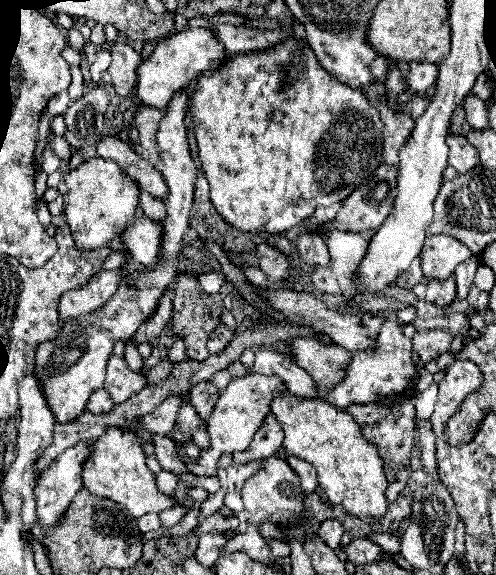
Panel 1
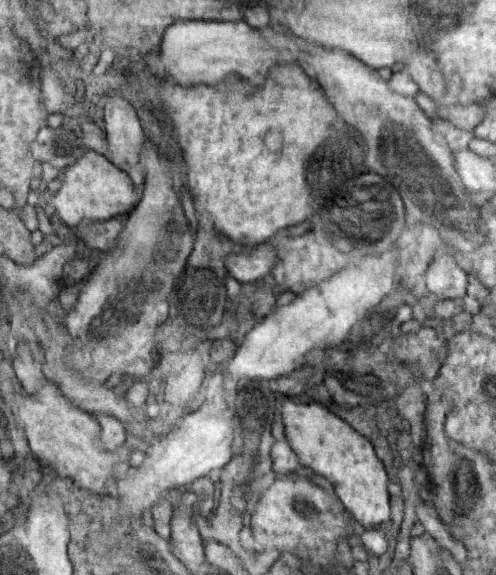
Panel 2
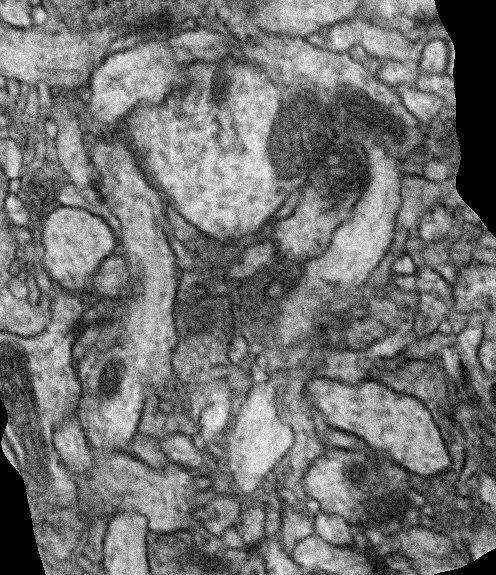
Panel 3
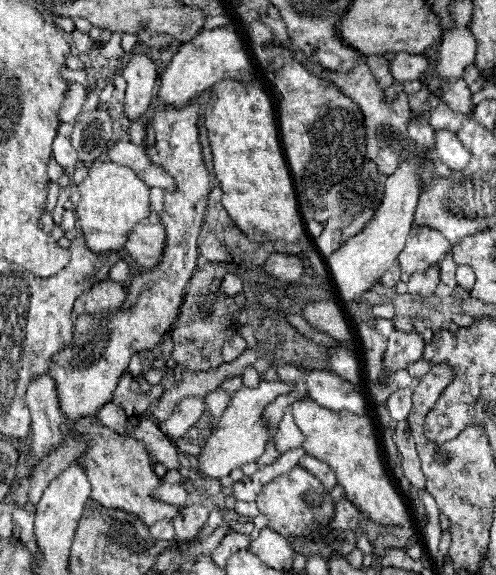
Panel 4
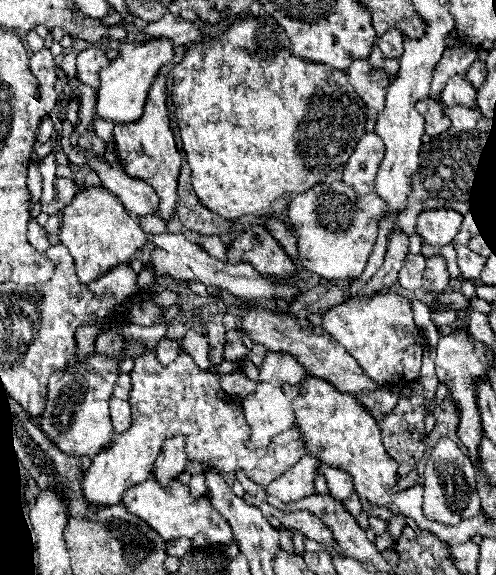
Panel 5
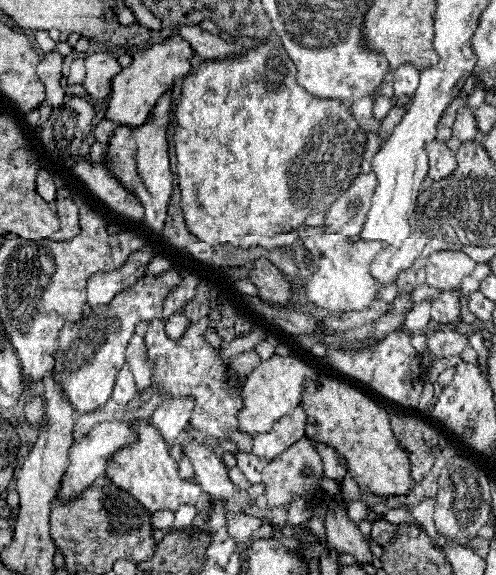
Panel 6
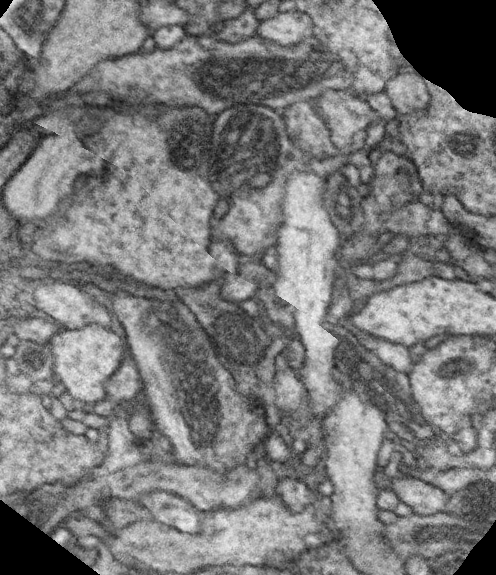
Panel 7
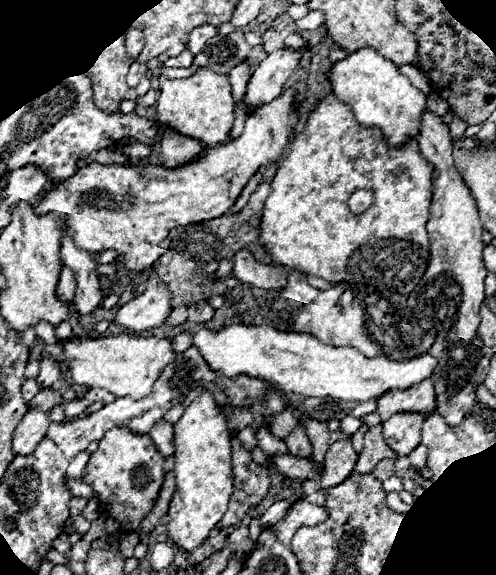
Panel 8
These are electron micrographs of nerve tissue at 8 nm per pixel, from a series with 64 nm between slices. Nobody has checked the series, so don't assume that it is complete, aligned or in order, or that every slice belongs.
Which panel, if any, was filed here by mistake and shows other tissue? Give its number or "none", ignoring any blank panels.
none

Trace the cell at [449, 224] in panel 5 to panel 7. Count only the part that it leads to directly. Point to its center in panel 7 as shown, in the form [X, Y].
[303, 124]

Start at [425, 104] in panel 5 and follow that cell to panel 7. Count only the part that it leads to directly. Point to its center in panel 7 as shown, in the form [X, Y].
[288, 29]

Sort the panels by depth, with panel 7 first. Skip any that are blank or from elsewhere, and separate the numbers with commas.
7, 2, 8, 3, 4, 1, 6, 5

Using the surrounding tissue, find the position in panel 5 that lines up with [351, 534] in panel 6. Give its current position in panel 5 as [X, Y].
[362, 547]

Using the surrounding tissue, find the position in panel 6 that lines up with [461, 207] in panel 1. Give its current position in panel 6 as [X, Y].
[438, 220]

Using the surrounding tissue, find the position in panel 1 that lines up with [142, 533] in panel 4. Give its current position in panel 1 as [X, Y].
[133, 524]

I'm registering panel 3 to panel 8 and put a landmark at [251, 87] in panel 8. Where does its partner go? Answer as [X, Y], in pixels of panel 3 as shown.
[79, 188]

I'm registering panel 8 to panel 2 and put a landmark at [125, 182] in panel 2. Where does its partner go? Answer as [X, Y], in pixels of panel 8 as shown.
[227, 121]

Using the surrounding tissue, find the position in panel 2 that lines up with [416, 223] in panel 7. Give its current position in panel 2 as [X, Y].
[401, 395]

